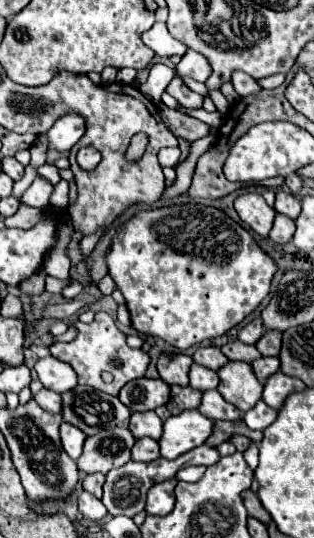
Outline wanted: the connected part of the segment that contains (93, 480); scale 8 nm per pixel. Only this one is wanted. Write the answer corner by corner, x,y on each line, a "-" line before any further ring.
97,473
97,475
87,475
85,481
83,481
83,489
93,493
97,499
101,499
101,487
105,483
105,475

